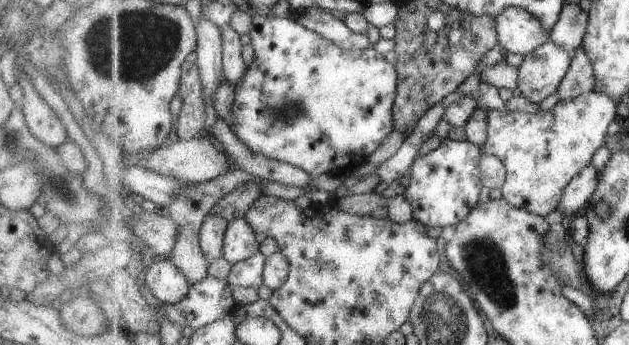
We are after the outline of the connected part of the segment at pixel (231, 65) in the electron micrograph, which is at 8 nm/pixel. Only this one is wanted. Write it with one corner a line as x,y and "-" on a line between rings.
230,23
222,27
223,33
223,64
225,67
225,79
237,85
242,81
245,76
249,65
246,65
243,56
243,45
240,41
241,33
236,31

